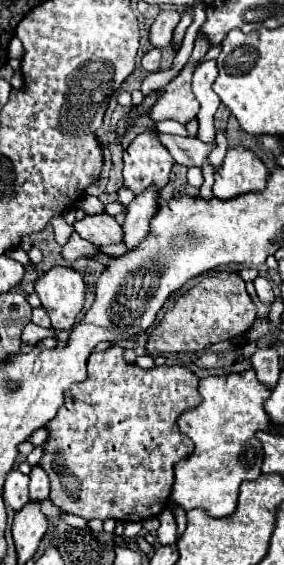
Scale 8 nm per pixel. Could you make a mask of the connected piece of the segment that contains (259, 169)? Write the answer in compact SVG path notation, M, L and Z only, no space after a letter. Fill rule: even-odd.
M244 144L230 146L224 162L214 170L214 196L234 198L246 192L260 192L268 180L264 162Z

